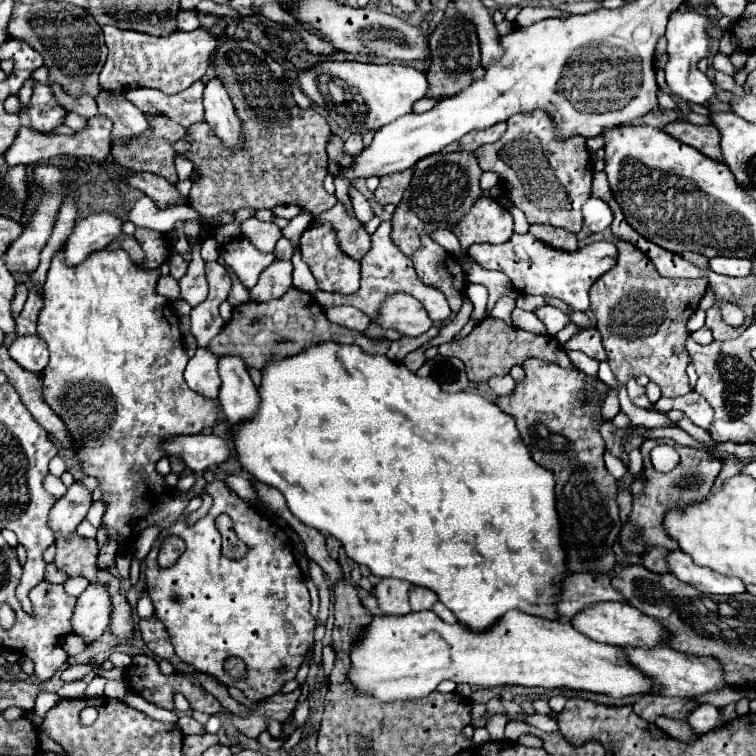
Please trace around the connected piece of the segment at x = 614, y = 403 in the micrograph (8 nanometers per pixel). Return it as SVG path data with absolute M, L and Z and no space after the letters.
M610 388L610 390L608 390L605 403L603 402L602 416L606 421L611 421L620 412L620 410L616 388Z

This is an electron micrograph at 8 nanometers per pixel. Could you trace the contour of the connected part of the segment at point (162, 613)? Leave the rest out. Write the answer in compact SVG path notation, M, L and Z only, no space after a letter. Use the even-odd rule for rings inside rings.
M218 478L210 484L206 484L204 490L214 500L208 514L204 518L200 518L196 524L188 524L190 506L200 506L200 498L194 496L188 502L186 510L182 512L182 516L176 520L176 524L172 528L162 530L158 540L154 542L150 554L146 556L146 590L154 604L154 612L164 622L164 626L170 634L170 640L174 644L176 656L182 662L194 666L198 672L214 676L218 682L222 682L226 686L240 688L246 694L246 698L260 702L260 700L274 696L276 692L280 692L282 684L296 676L310 646L314 644L316 618L310 614L310 594L302 580L298 562L294 558L292 544L290 544L286 532L278 524L270 522L268 518L262 518L262 514L256 508L252 508L244 500L240 500ZM220 514L228 514L232 518L232 522L234 522L232 528L234 528L236 536L250 548L250 552L242 560L230 560L230 558L222 556L222 546L220 546L222 536L216 528L216 516L220 516ZM168 536L182 538L186 544L186 550L176 560L174 566L162 568L162 566L158 566L158 550L160 550L162 540ZM230 656L238 656L246 662L246 668L248 668L246 678L234 680L234 678L226 676L222 664Z

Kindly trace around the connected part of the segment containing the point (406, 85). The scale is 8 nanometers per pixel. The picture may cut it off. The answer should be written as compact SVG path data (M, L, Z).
M326 60L326 62L318 62L312 68L306 70L298 70L298 82L300 82L300 90L318 106L322 106L322 110L342 128L350 130L350 132L360 132L366 134L368 130L378 130L380 126L394 122L396 118L412 112L412 104L420 98L424 98L426 94L426 74L422 70L416 70L412 66L404 66L404 64L364 64L364 62L336 62L336 60Z

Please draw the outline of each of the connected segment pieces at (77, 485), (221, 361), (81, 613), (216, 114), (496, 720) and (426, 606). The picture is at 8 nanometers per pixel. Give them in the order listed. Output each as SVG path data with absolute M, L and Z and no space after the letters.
M76 480L50 510L50 528L54 530L54 534L62 534L64 538L70 536L86 518L90 504L92 492L80 480Z
M220 356L218 358L218 374L222 378L220 386L220 404L224 416L230 424L238 424L246 418L252 418L258 410L260 396L246 372L246 364L242 364L240 356Z
M90 584L78 596L72 616L72 632L80 634L86 642L94 642L108 628L108 624L110 624L110 592L106 592L106 584Z
M216 78L208 80L204 88L204 112L206 122L214 128L216 136L230 148L238 148L242 144L240 122L234 114L232 100L224 88L224 84Z
M492 714L486 720L486 730L490 732L492 740L504 740L504 726L508 722L508 714Z
M420 586L410 588L410 606L414 612L430 610L436 602L438 602L438 596L434 596L434 592L430 592L428 588L420 588Z

